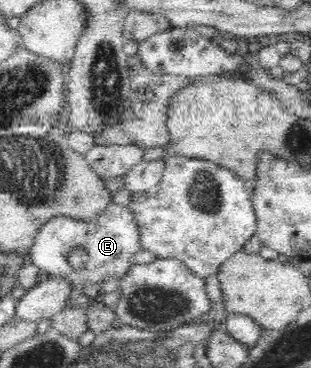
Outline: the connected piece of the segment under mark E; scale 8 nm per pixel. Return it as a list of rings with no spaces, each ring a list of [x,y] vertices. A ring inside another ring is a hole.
[[[111,205],[104,211],[104,213],[98,215],[94,220],[78,220],[72,217],[58,216],[48,220],[37,234],[35,243],[30,249],[31,262],[39,269],[43,269],[49,273],[49,275],[64,276],[64,278],[70,278],[72,284],[74,284],[74,295],[68,299],[66,307],[72,307],[72,305],[79,305],[88,309],[90,297],[87,297],[83,289],[86,288],[86,283],[99,283],[101,284],[108,279],[114,281],[121,280],[121,277],[128,271],[128,268],[132,265],[130,263],[131,258],[140,251],[140,231],[138,229],[137,221],[134,220],[132,212],[128,207],[122,207],[122,205]],[[77,250],[84,250],[84,254],[87,255],[85,262],[81,266],[74,266],[70,262],[70,254]]]

